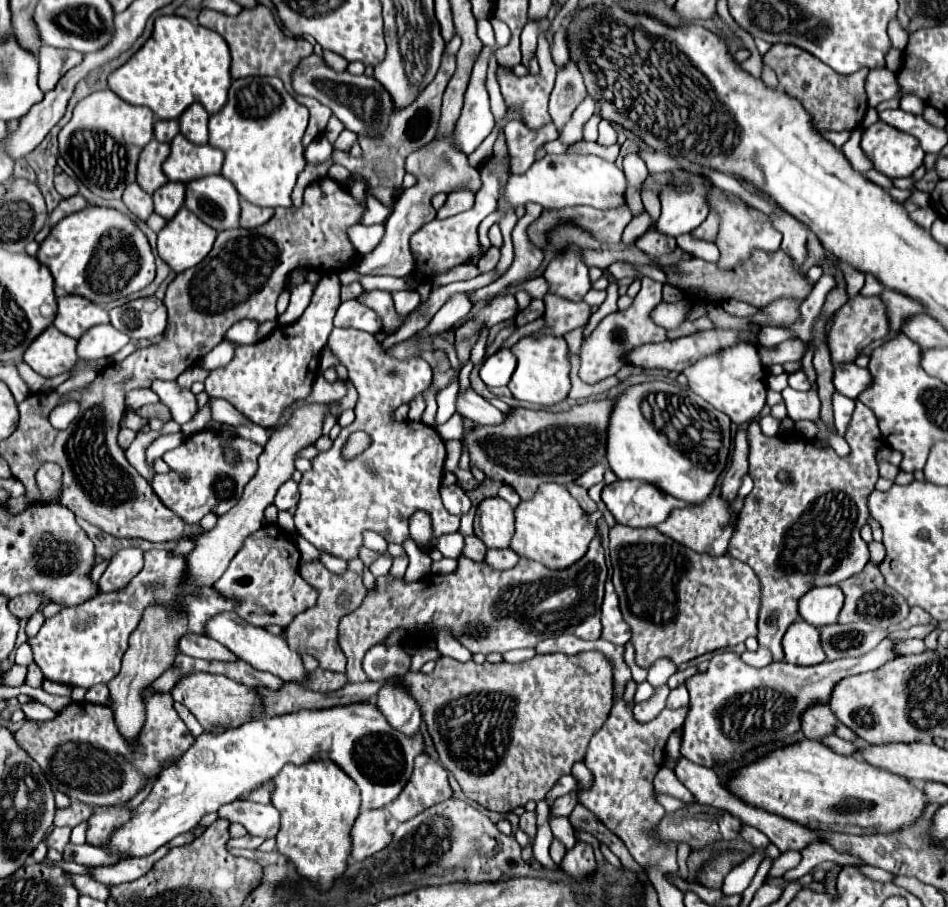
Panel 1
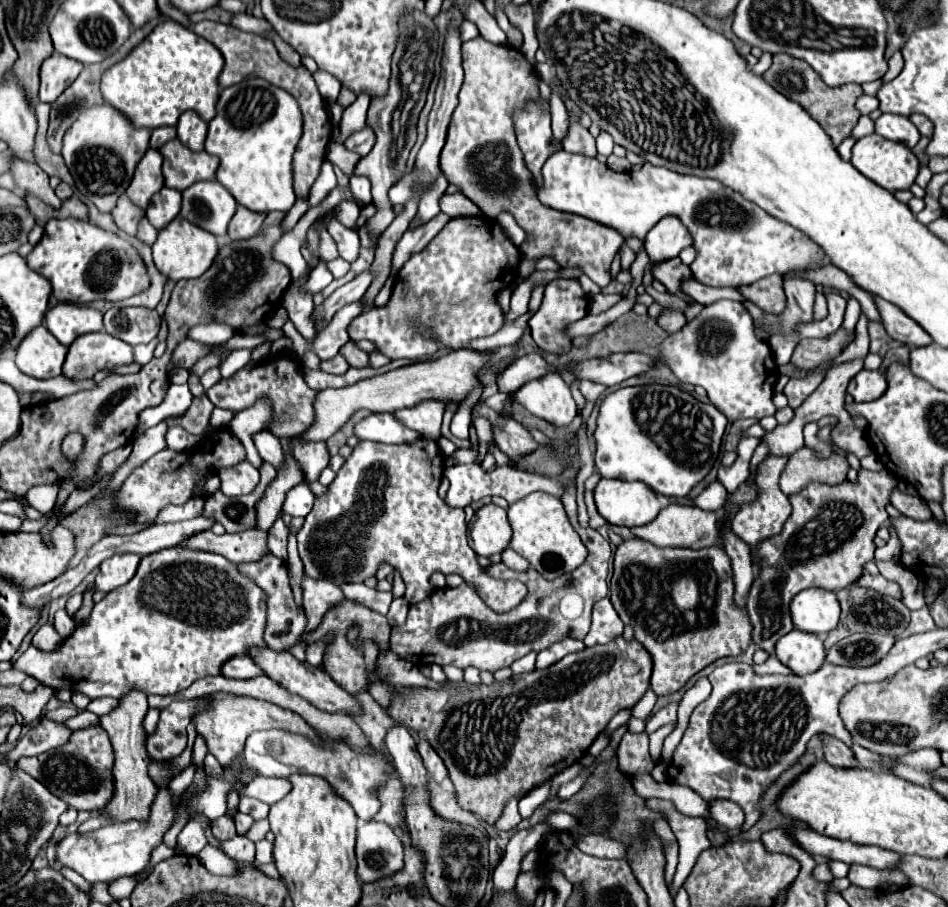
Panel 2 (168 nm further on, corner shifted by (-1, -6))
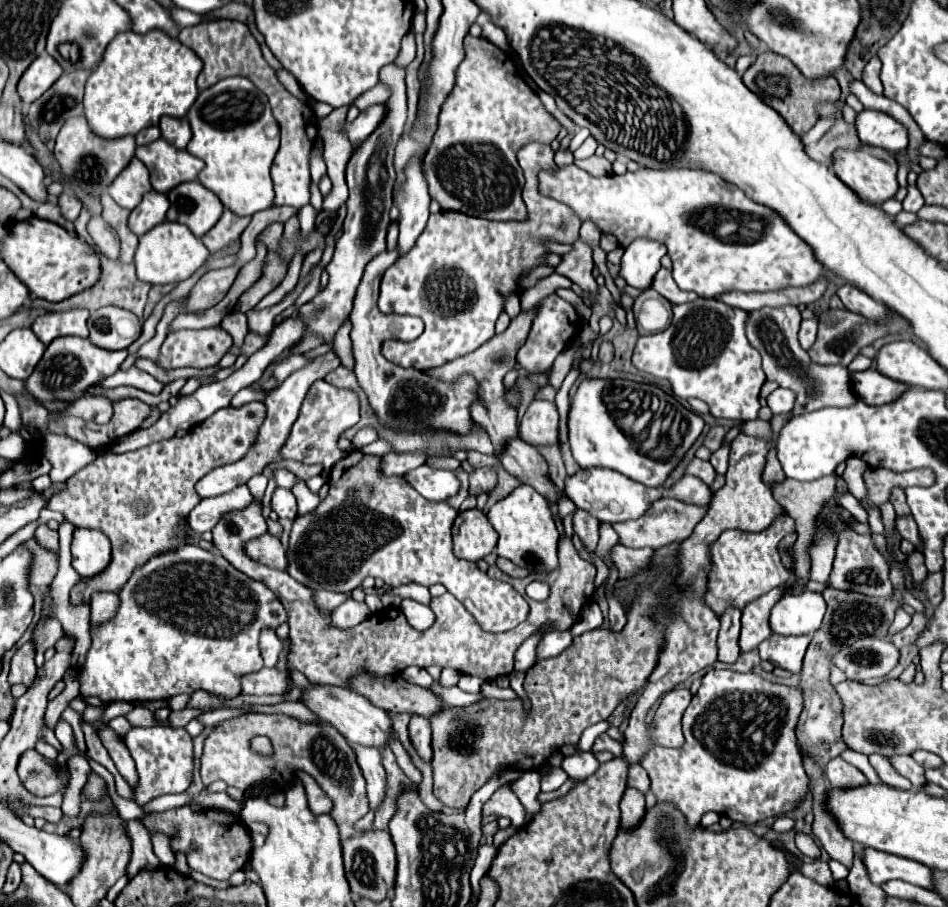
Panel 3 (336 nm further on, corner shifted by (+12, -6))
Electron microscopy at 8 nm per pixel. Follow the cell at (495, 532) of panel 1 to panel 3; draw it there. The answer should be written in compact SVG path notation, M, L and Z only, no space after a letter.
M478 508L458 514L452 526L454 554L470 562L478 562L496 548L496 530L486 514Z

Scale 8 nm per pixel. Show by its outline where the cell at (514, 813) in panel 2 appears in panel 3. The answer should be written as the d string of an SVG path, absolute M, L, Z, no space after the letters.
M502 786L494 792L494 796L484 804L482 816L487 817L496 814L498 817L508 817L515 828L521 828L526 823L526 811L522 808L520 800L514 796L510 786Z

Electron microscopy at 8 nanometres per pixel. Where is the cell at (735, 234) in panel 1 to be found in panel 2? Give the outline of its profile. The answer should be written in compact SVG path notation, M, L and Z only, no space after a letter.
M565 150L547 158L541 176L543 186L539 188L539 200L543 206L607 224L625 238L637 236L643 240L663 216L675 214L693 234L693 246L697 248L691 272L707 286L753 284L763 276L807 268L825 258L821 248L803 232L773 218L757 204L745 200L739 192L711 178L683 176L653 164L643 164L639 172L613 172L595 158Z

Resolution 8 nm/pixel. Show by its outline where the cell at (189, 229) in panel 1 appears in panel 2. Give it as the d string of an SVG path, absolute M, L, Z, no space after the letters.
M177 216L169 226L165 226L159 232L157 242L153 244L153 262L167 278L171 278L175 282L183 280L183 278L199 278L211 266L217 250L219 250L219 246L211 232Z

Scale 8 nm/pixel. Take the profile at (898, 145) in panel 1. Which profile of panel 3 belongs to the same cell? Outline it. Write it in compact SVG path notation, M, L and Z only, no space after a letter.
M866 144L860 150L844 150L844 152L834 154L834 172L836 172L836 176L848 188L852 188L852 192L856 192L856 196L860 196L860 200L864 200L866 204L874 204L874 206L880 206L882 202L894 198L894 194L898 190L896 168L898 166L896 166L894 154L890 154L882 148L866 146Z

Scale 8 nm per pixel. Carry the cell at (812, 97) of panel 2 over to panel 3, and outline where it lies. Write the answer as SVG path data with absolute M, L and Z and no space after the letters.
M774 52L760 54L756 58L756 62L746 70L742 80L764 104L774 108L796 134L804 134L816 124L816 120L818 120L816 104L818 102L840 100L840 84L834 76L828 76L826 80L806 80L802 76L802 72L798 72L798 68L794 68L794 64L790 60L786 60L784 56L778 56Z

